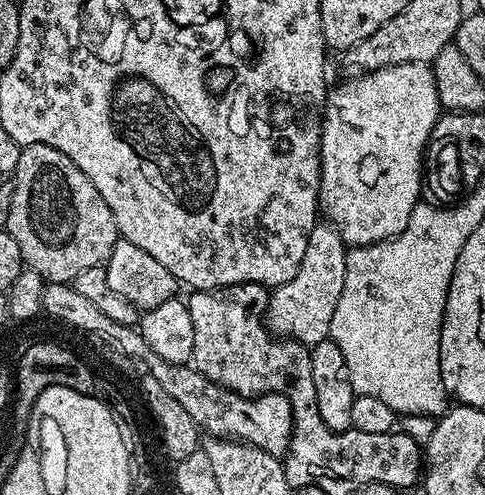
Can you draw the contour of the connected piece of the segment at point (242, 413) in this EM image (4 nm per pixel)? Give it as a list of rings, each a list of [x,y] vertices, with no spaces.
[[[46,283],[43,301],[41,302],[44,314],[74,327],[77,331],[94,331],[97,335],[106,335],[113,342],[117,351],[122,351],[129,361],[136,361],[159,385],[163,385],[163,393],[167,397],[175,397],[187,413],[197,422],[206,436],[219,439],[232,439],[251,447],[263,449],[271,455],[285,457],[290,454],[293,441],[293,410],[285,395],[254,395],[246,397],[237,395],[233,391],[211,382],[207,376],[201,374],[196,367],[183,363],[168,363],[159,357],[143,341],[140,330],[137,327],[119,325],[119,321],[111,321],[111,317],[105,316],[98,307],[83,293],[76,291],[67,283]]]

